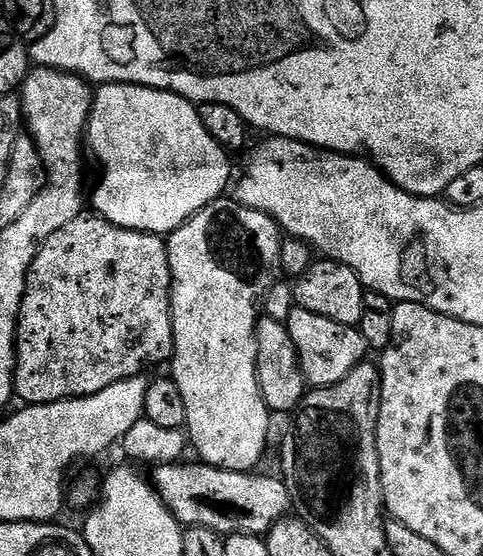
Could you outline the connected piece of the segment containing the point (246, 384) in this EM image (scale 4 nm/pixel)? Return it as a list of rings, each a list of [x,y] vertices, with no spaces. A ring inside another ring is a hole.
[[[225,197],[215,200],[167,239],[173,306],[171,377],[187,405],[184,430],[192,450],[197,450],[196,458],[219,469],[252,472],[265,455],[271,418],[257,380],[261,282],[265,271],[278,262],[283,232],[262,211],[229,207],[228,202]]]

